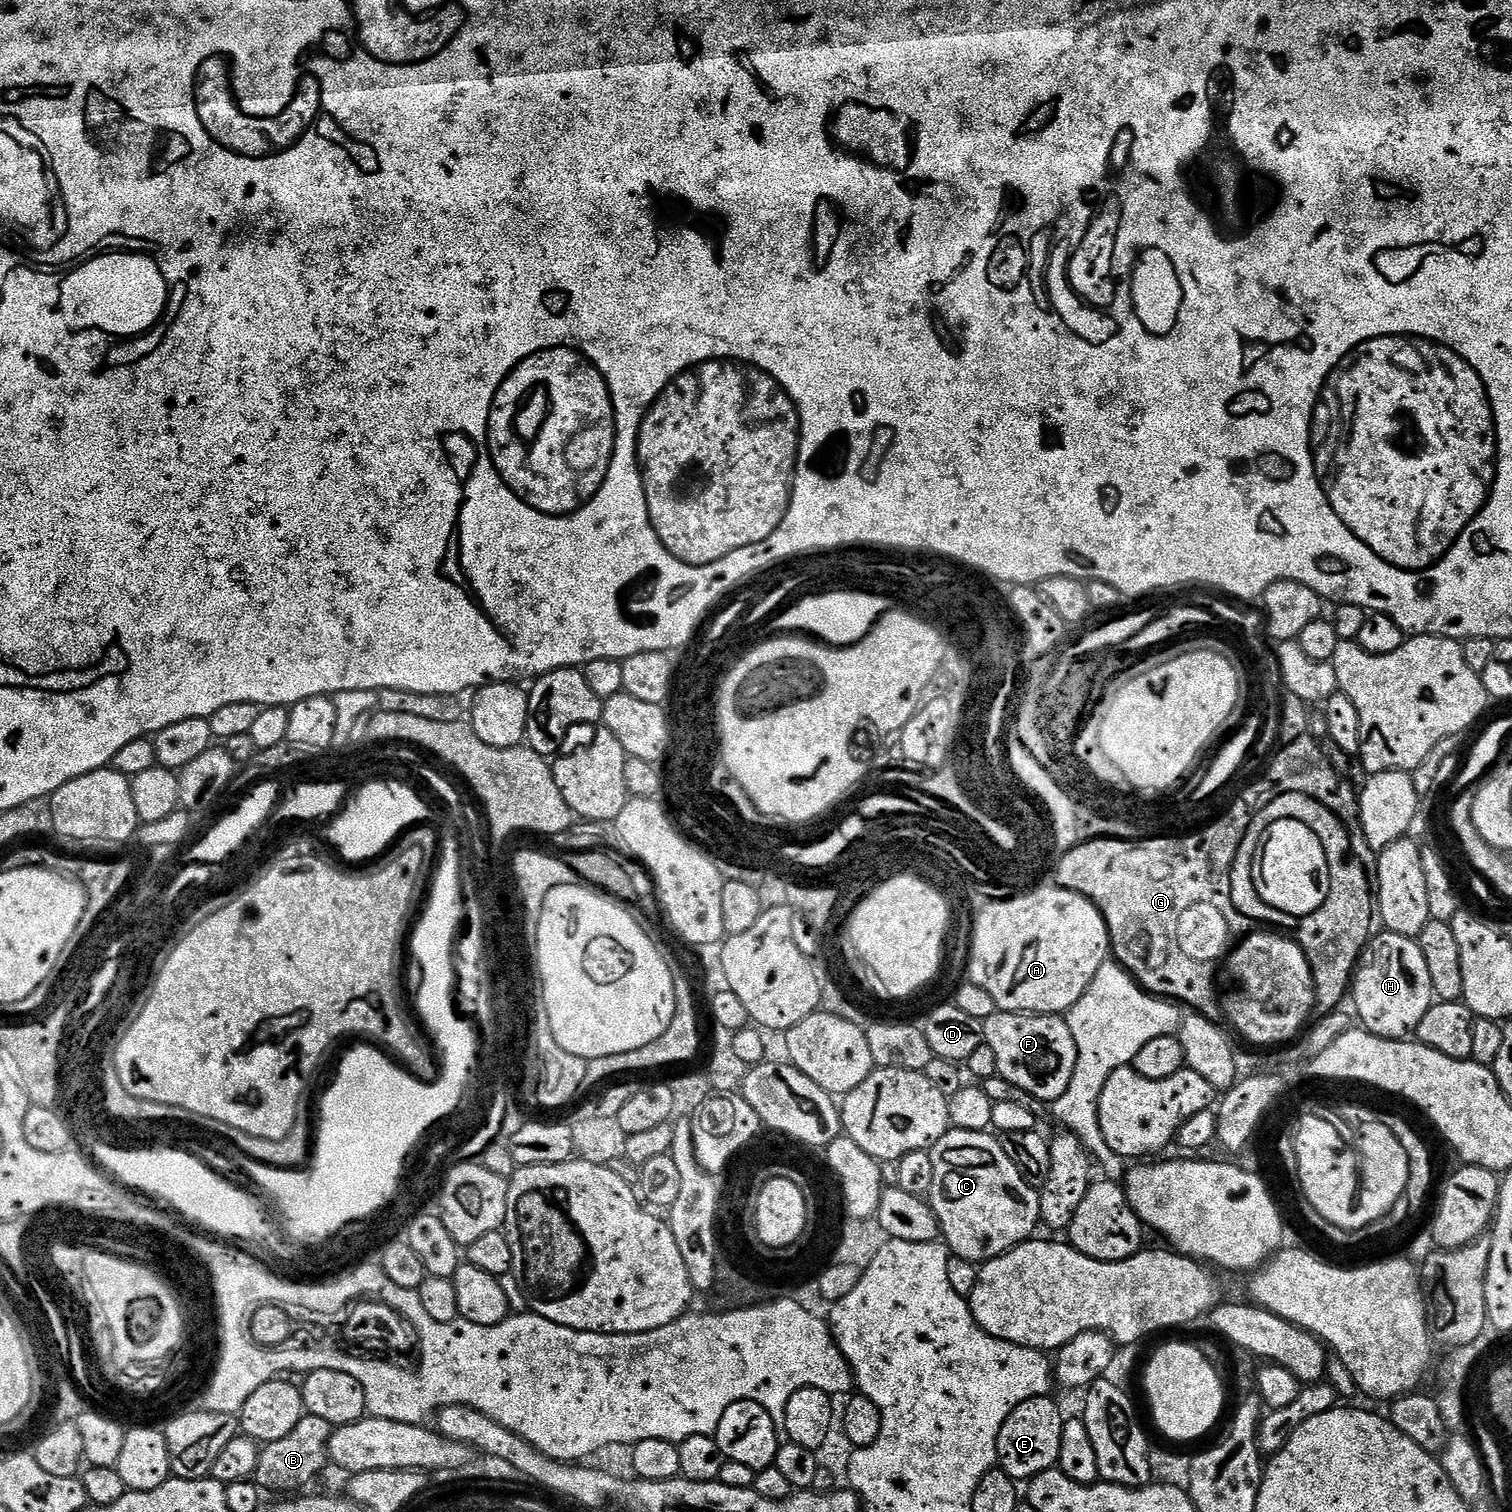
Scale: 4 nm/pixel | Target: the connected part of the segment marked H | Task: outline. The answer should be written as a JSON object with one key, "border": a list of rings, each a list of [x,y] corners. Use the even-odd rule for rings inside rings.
{"border":[[[1390,931],[1377,932],[1369,939],[1364,953],[1360,955],[1360,962],[1352,977],[1350,985],[1350,1004],[1356,1007],[1355,1015],[1360,1015],[1359,1023],[1364,1031],[1371,1032],[1374,1036],[1381,1036],[1387,1040],[1402,1040],[1411,1037],[1416,1031],[1418,1022],[1422,1022],[1426,1010],[1434,1003],[1430,970],[1426,966],[1426,957],[1420,949],[1419,939]]]}

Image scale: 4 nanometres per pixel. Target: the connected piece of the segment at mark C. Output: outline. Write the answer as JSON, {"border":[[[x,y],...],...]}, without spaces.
{"border":[[[952,1128],[942,1138],[938,1138],[936,1144],[931,1145],[930,1162],[934,1164],[934,1182],[930,1186],[927,1199],[930,1201],[932,1212],[936,1216],[939,1235],[942,1237],[943,1243],[952,1256],[957,1256],[963,1260],[970,1261],[972,1264],[982,1266],[986,1261],[998,1258],[1002,1253],[1008,1252],[1012,1248],[1017,1248],[1024,1241],[1033,1239],[1035,1232],[1032,1231],[1041,1223],[1039,1214],[1039,1191],[1030,1187],[1022,1178],[1022,1174],[1018,1174],[1018,1166],[1014,1166],[1014,1162],[1010,1162],[1010,1158],[1006,1158],[1006,1150],[1002,1150],[999,1139],[991,1131],[971,1132],[970,1130]]]}

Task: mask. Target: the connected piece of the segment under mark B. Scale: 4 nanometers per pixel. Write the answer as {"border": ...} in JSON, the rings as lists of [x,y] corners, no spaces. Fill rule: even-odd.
{"border":[[[305,1414],[302,1422],[298,1422],[298,1426],[294,1426],[294,1430],[290,1430],[290,1434],[286,1434],[286,1438],[278,1438],[278,1442],[270,1442],[263,1445],[260,1449],[260,1457],[258,1458],[258,1466],[254,1477],[255,1484],[268,1492],[292,1492],[288,1494],[296,1494],[299,1488],[304,1488],[324,1467],[329,1467],[328,1459],[328,1443],[332,1437],[334,1425],[326,1422],[326,1418],[318,1418],[317,1416],[309,1416]]]}

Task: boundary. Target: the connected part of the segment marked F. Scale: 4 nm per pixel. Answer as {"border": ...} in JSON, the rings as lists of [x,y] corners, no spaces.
{"border":[[[998,1010],[982,1023],[984,1043],[994,1050],[996,1070],[1002,1079],[1043,1102],[1066,1094],[1066,1086],[1070,1086],[1070,1077],[1078,1062],[1078,1046],[1074,1046],[1074,1034],[1070,1034],[1063,1015],[1037,1016]]]}

